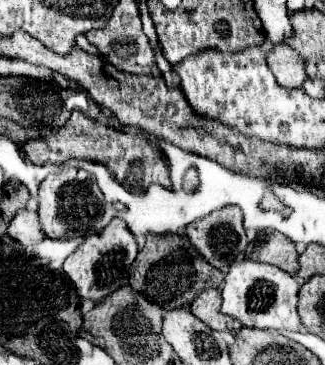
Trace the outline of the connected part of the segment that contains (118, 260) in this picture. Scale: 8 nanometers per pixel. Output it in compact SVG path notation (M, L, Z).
M115 217L103 231L91 233L85 237L85 241L75 249L75 253L71 253L65 259L63 271L77 287L79 297L93 299L95 303L99 303L103 297L107 297L115 289L127 285L129 267L135 261L137 251L139 251L139 247L137 247L133 233L129 233L127 225Z

